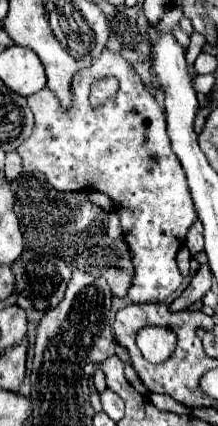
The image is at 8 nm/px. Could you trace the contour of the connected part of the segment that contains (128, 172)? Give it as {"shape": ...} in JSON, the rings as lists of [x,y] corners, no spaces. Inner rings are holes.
{"shape":[[[104,51],[94,63],[82,69],[72,83],[74,93],[74,107],[64,111],[58,99],[52,95],[48,87],[38,91],[36,95],[28,97],[28,105],[34,113],[34,133],[16,149],[22,157],[24,171],[38,171],[44,173],[48,183],[58,191],[102,191],[110,195],[114,201],[114,209],[122,221],[122,233],[126,243],[132,251],[132,265],[134,265],[134,285],[128,291],[130,301],[134,303],[156,303],[166,301],[182,283],[182,275],[176,267],[176,253],[184,245],[186,233],[192,223],[198,219],[196,207],[192,205],[192,195],[188,193],[188,183],[184,177],[184,169],[180,169],[180,161],[172,153],[168,131],[166,131],[166,117],[156,99],[150,91],[142,85],[138,73],[124,61],[118,53]],[[98,77],[116,77],[119,90],[115,97],[104,101],[98,107],[92,107],[88,101],[90,83]]]}

